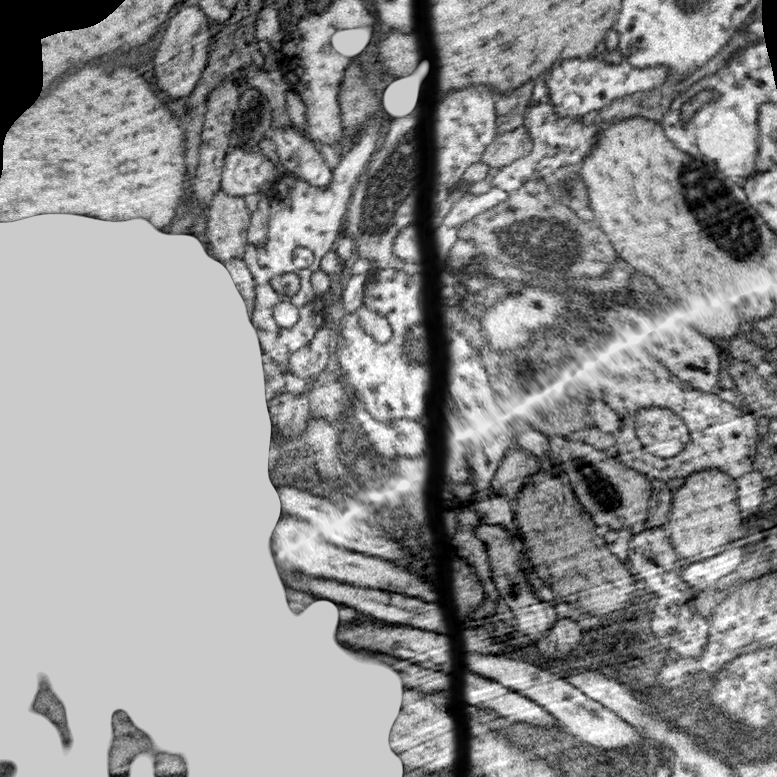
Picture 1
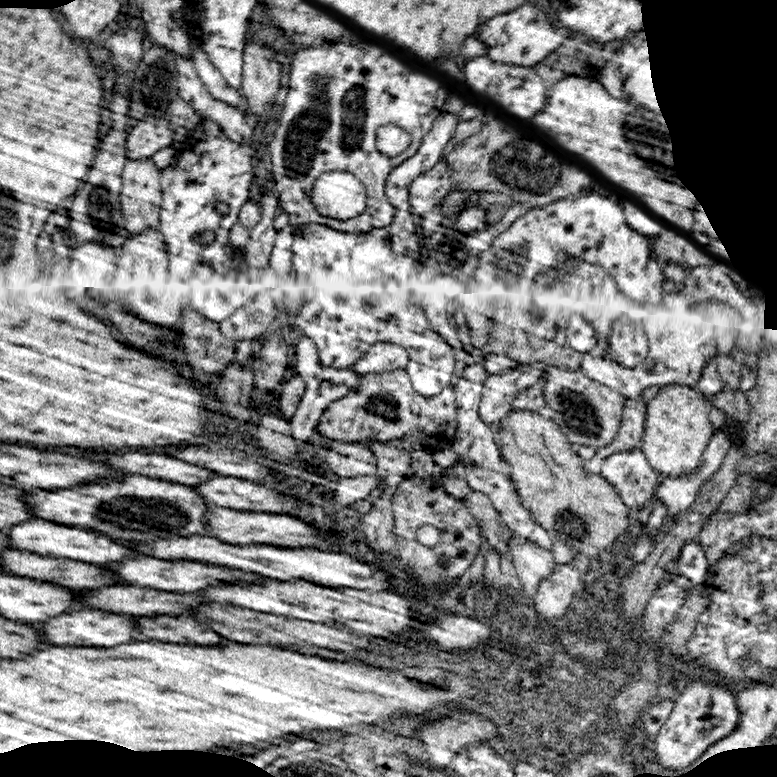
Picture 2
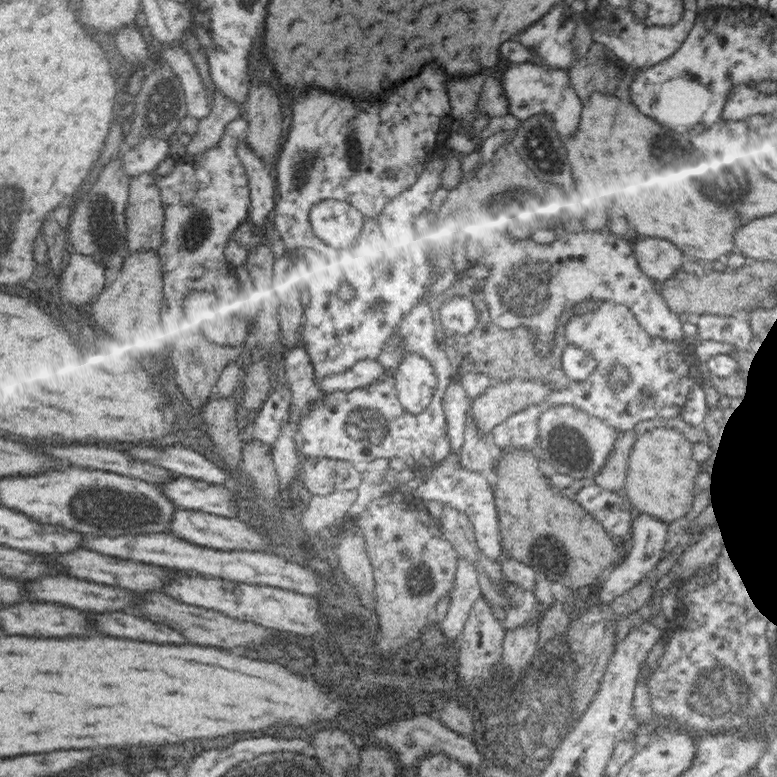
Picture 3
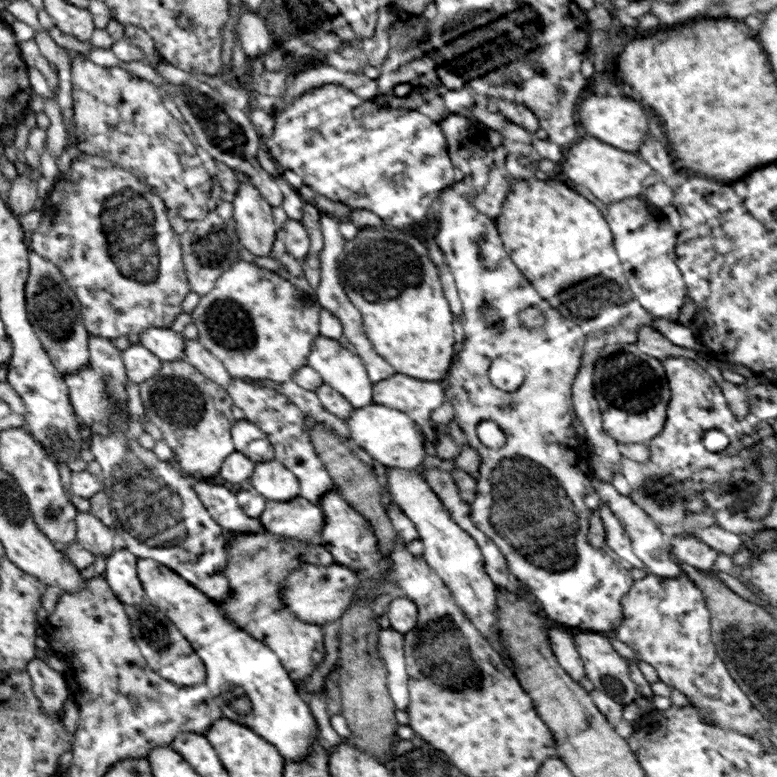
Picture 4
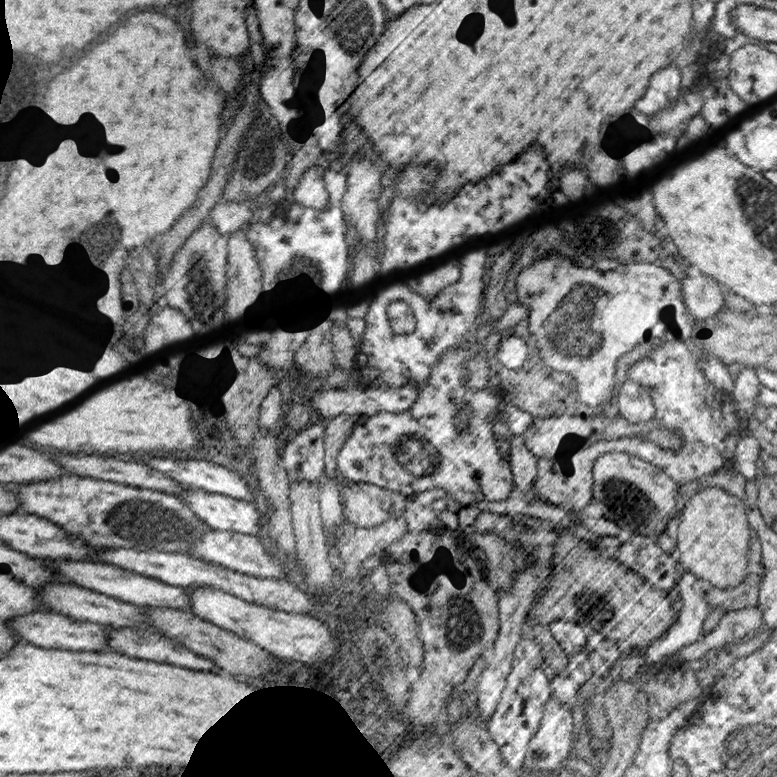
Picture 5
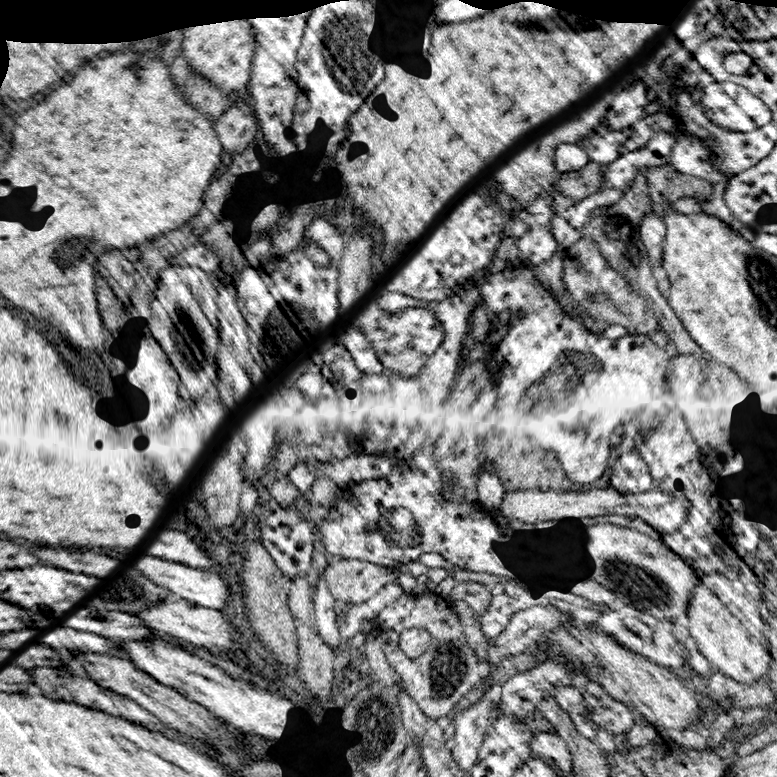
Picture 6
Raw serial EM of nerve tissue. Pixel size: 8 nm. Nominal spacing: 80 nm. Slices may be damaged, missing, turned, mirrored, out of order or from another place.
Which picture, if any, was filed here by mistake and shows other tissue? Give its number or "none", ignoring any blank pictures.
4

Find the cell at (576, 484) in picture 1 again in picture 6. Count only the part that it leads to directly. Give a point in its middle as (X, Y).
(641, 572)

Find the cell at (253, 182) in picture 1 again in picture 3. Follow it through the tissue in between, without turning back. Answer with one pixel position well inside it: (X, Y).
(145, 159)

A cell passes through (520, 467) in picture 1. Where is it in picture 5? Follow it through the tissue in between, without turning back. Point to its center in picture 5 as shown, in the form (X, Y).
(549, 438)

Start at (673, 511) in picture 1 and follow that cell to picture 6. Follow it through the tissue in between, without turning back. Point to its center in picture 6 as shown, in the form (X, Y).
(727, 627)

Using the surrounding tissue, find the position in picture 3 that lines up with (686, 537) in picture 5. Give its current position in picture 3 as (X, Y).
(636, 480)

